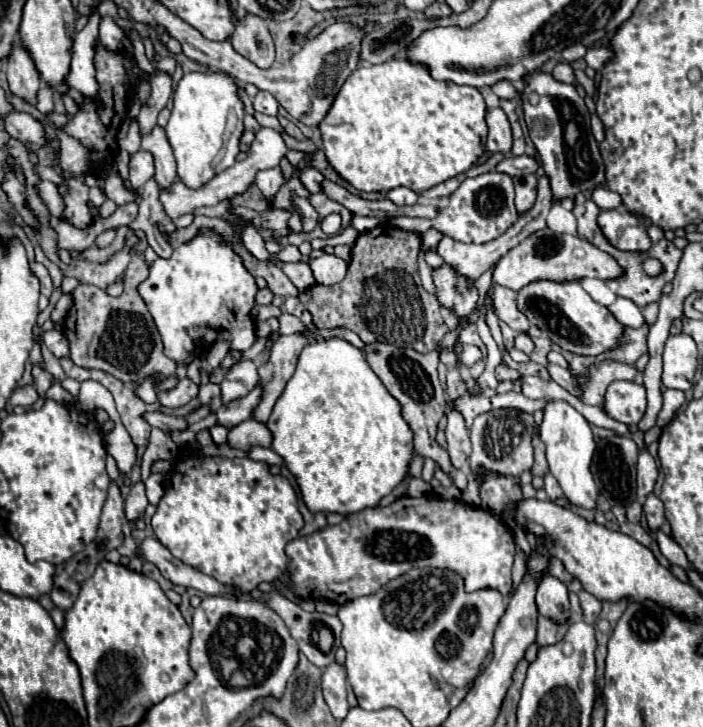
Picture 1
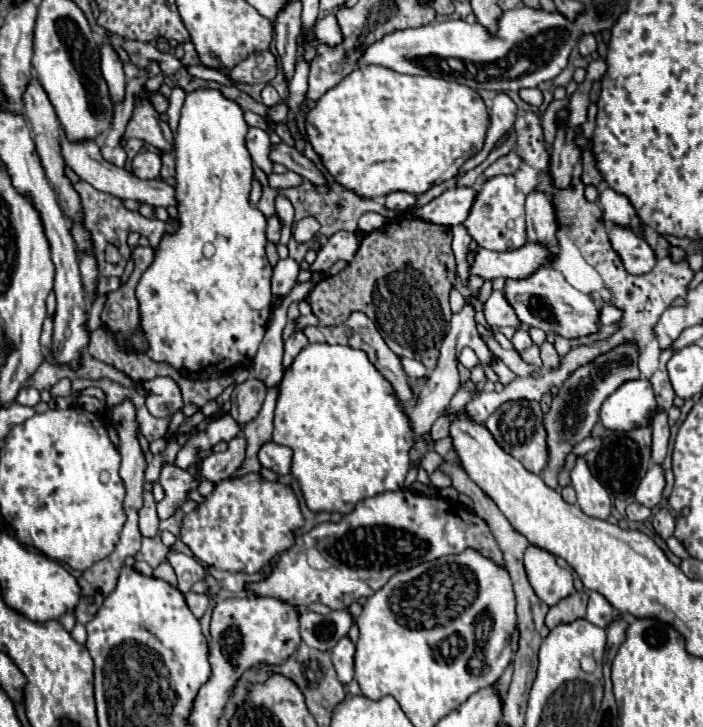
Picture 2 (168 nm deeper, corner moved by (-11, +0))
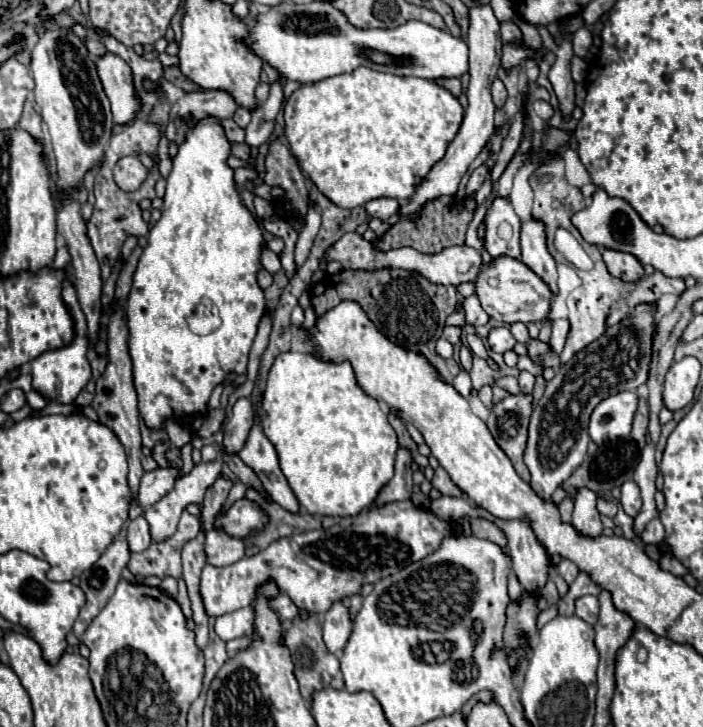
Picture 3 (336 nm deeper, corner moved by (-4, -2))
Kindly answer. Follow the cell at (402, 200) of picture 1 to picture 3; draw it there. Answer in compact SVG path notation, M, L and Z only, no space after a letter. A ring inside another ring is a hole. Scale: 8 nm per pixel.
M373 199L373 201L369 201L367 205L365 205L365 209L367 209L367 213L371 215L371 217L377 217L377 219L381 219L381 221L385 221L385 219L389 219L393 213L397 213L397 209L399 209L399 201L397 199Z

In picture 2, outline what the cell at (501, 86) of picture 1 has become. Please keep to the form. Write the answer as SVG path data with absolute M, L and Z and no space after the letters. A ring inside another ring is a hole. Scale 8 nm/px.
M522 89L522 91L520 91L520 97L522 97L526 103L534 105L534 107L540 107L542 101L544 101L540 89Z

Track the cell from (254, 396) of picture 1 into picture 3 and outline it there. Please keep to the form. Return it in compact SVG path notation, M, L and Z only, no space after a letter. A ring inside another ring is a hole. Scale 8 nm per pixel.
M157 467L153 471L143 473L141 487L139 487L139 505L149 507L157 503L163 495L167 495L173 489L173 483L179 475L179 467Z

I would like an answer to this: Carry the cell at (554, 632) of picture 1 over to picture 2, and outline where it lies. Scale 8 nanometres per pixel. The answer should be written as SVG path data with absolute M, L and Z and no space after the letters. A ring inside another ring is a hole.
M574 591L564 601L558 601L554 607L550 607L546 615L546 627L554 629L560 623L572 623L574 619L580 619L586 615L586 601L588 593L584 591Z

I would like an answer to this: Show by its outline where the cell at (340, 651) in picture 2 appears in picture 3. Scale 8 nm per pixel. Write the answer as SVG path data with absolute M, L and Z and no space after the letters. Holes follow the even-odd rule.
M333 603L333 607L323 617L323 641L329 649L329 653L337 655L345 649L349 635L351 635L351 619L349 611L343 603Z

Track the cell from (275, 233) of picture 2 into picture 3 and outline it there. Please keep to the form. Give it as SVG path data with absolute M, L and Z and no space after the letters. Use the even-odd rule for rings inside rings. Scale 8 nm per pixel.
M265 247L263 249L263 257L261 257L261 263L263 263L263 267L269 271L269 273L277 273L279 269L281 269L281 263L279 263L279 257L269 249L269 247Z

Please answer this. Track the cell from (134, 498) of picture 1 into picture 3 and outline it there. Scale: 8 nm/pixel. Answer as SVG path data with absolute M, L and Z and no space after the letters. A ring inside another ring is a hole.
M137 517L127 523L127 541L131 551L145 551L151 545L151 531L145 517Z

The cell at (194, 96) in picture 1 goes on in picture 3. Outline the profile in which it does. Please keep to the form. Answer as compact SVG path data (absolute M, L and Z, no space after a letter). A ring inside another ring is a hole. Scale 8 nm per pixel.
M205 117L201 121L197 121L191 131L185 135L183 143L179 145L179 151L177 155L173 157L173 169L167 177L167 191L165 191L165 197L163 197L163 215L161 219L151 227L149 235L147 235L147 247L139 259L139 265L137 265L137 271L133 275L133 285L131 285L131 293L129 293L129 299L127 299L127 327L129 327L129 355L133 359L133 385L135 385L135 391L137 391L137 399L139 399L139 413L143 417L145 423L149 423L149 427L153 429L161 429L165 425L165 419L167 417L175 417L175 419L183 419L183 417L189 417L189 415L203 415L205 409L207 409L207 401L209 401L209 395L213 391L215 385L219 385L227 373L243 373L243 369L247 369L247 359L249 359L249 351L251 351L251 343L255 339L255 333L257 333L257 325L259 325L259 319L265 311L265 295L263 295L263 289L259 287L257 283L257 273L263 269L261 265L261 247L263 247L263 233L261 233L261 227L259 223L255 221L253 213L243 205L241 201L241 195L239 195L239 189L237 189L237 183L233 179L233 169L229 167L227 159L231 157L231 143L229 139L225 137L225 129L221 125L219 119L215 117ZM205 305L217 305L219 307L219 313L221 313L221 319L223 323L219 325L219 329L215 329L213 333L209 335L195 335L191 329L189 329L189 323L187 319L199 311L201 307Z

